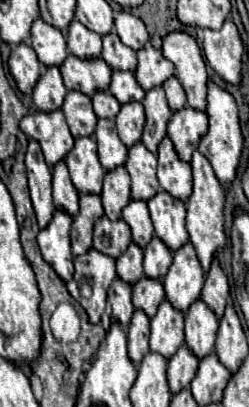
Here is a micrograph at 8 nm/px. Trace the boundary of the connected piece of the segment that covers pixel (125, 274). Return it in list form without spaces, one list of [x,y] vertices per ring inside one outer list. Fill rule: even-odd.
[[[134,241],[128,245],[128,249],[116,259],[116,271],[118,277],[124,279],[128,285],[134,285],[142,275],[142,255],[144,251],[140,249],[140,245],[136,245]]]

